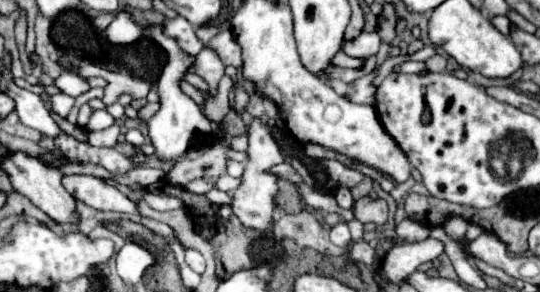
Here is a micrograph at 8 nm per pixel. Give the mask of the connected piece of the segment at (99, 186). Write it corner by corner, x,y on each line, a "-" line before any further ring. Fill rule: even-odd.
70,175
70,177
64,177
62,183
68,187
68,193
74,199
78,199
78,201
94,207
94,209
122,211
122,213
138,215
136,201
128,199
114,185
110,185
102,179
96,179
90,175

